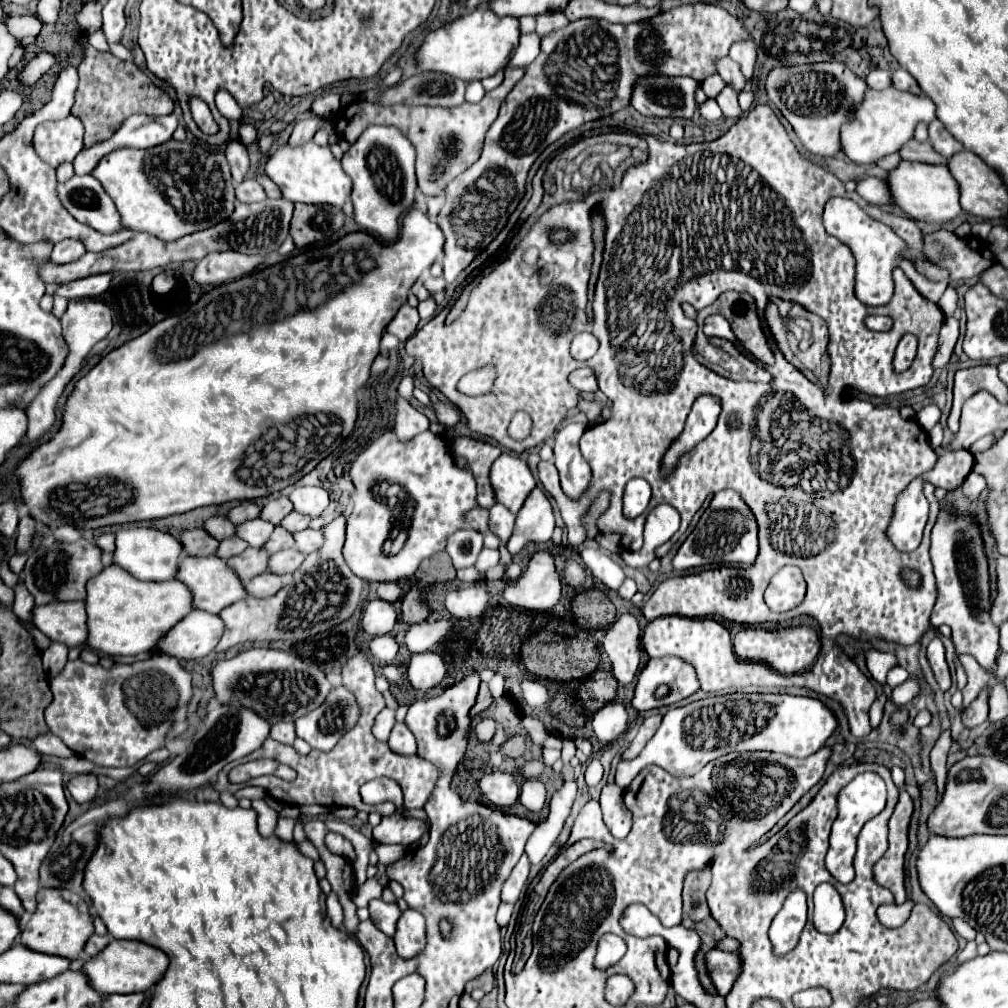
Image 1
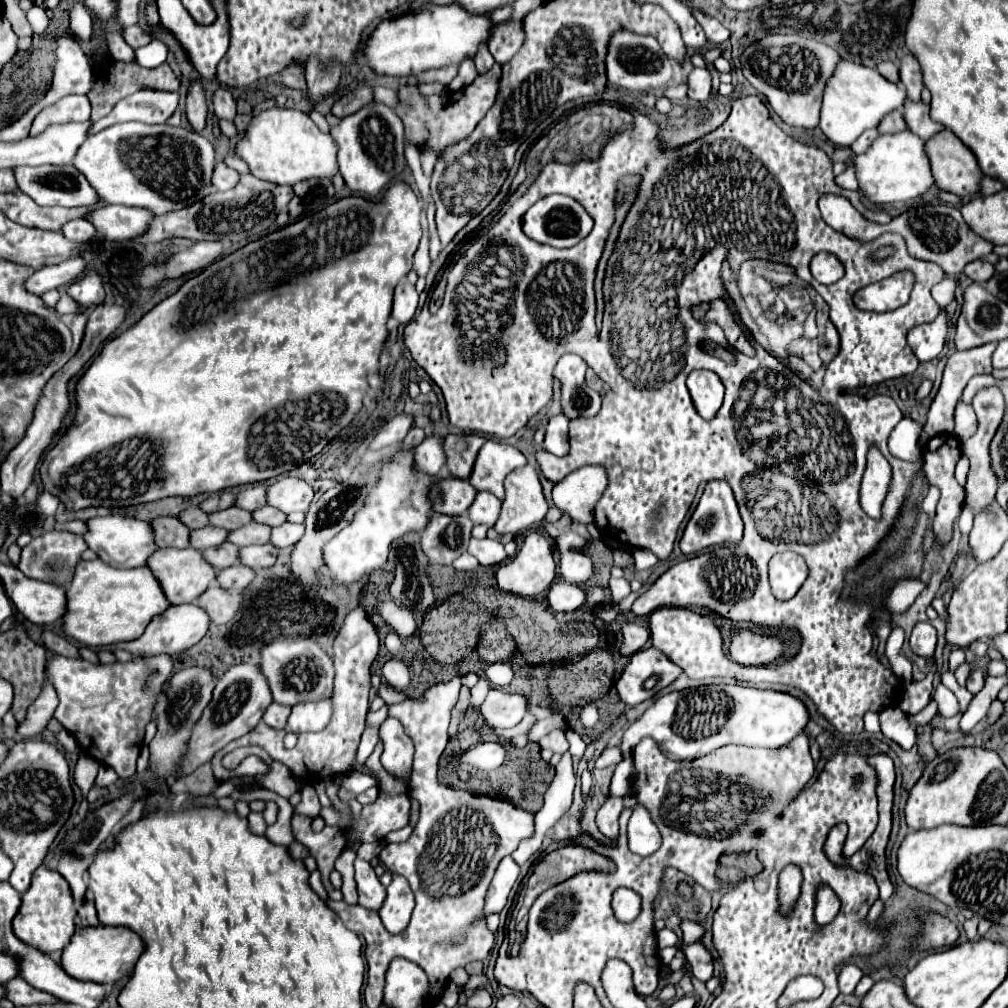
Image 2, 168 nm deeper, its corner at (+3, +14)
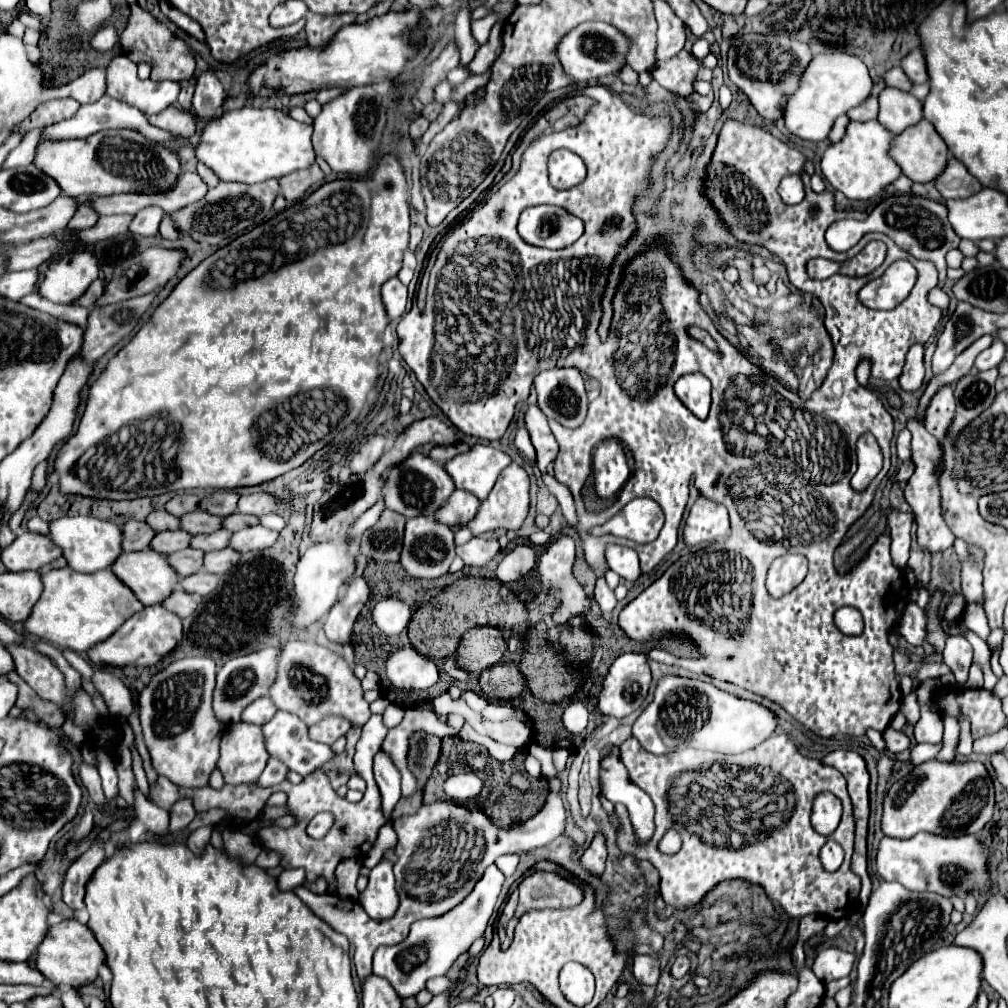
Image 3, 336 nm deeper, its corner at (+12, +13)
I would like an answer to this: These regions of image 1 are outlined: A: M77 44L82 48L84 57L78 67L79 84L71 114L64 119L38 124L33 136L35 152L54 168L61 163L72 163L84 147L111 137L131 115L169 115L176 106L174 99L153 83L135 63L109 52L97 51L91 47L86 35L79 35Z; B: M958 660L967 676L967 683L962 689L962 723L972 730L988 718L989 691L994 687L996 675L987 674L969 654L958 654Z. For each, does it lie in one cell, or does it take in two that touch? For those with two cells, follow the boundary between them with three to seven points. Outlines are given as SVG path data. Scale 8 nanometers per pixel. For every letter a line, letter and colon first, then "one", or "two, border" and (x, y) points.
A: two, border (71, 114), (74, 114), (82, 123), (84, 146)
B: two, border (989, 690), (985, 687), (962, 709)

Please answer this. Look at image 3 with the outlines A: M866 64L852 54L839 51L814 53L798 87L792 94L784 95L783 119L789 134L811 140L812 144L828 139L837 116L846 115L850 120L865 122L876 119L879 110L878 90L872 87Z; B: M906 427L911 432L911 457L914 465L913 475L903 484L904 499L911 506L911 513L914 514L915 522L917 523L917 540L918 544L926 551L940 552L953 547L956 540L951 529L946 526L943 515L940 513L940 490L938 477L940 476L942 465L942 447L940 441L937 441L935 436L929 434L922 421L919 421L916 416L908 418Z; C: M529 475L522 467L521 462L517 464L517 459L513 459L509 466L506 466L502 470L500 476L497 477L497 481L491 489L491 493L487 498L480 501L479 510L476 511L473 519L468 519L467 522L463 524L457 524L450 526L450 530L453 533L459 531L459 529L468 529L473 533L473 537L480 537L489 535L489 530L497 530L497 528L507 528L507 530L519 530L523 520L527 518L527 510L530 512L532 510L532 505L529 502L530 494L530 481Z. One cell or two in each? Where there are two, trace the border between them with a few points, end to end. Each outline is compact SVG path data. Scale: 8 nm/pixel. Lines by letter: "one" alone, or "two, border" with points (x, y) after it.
A: two, border (873, 88), (866, 97), (852, 106), (846, 114)
B: one
C: one

